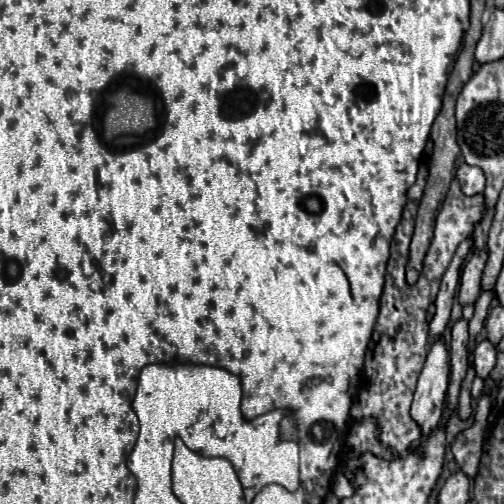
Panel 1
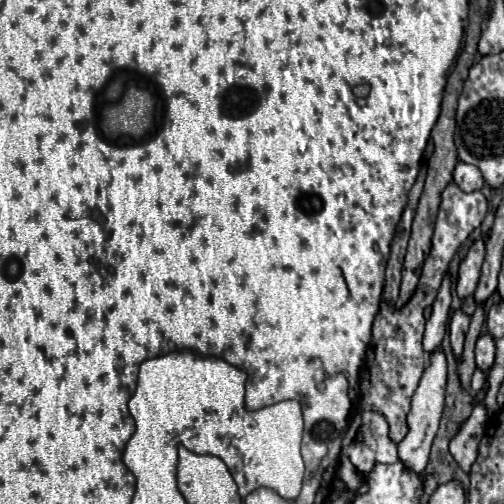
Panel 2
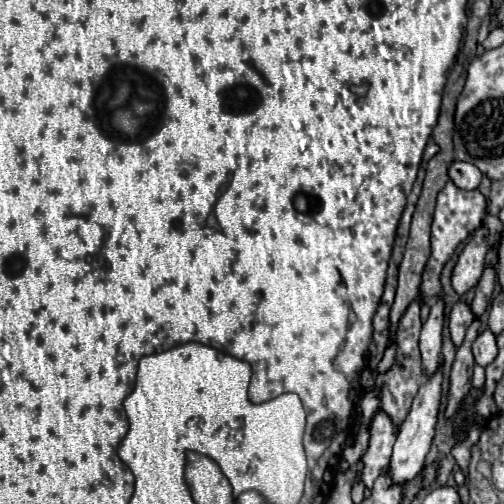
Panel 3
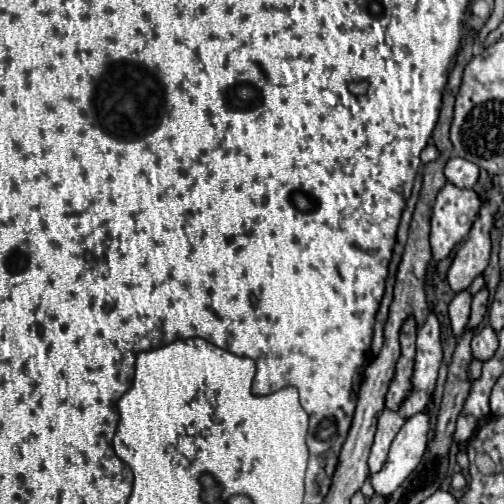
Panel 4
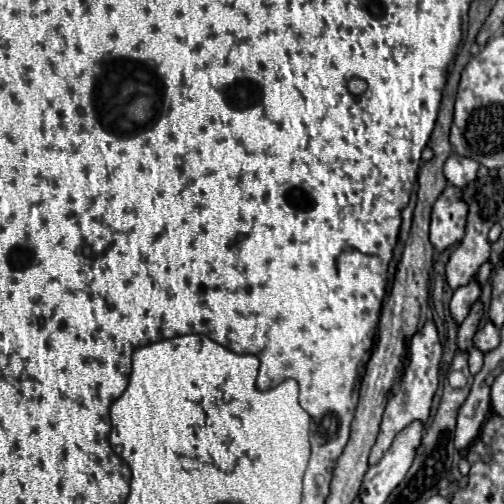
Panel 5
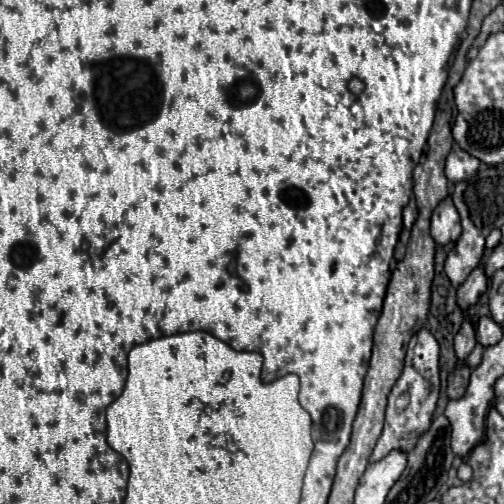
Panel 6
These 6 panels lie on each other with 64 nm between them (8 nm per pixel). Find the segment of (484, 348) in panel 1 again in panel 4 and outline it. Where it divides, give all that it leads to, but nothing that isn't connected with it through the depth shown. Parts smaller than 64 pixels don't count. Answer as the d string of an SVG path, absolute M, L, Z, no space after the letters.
M486 326L486 328L482 328L480 332L474 334L474 338L472 338L472 354L474 354L476 360L486 362L496 354L496 350L498 350L498 336L490 326Z

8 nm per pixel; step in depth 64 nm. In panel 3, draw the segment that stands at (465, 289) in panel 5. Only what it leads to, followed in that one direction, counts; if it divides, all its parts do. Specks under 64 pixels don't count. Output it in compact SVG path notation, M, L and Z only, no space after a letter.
M462 302L454 304L454 308L450 312L448 328L450 328L450 336L452 336L452 342L454 342L456 348L462 344L466 328L472 324L472 320L474 320L474 314L472 314L468 304L462 304Z

